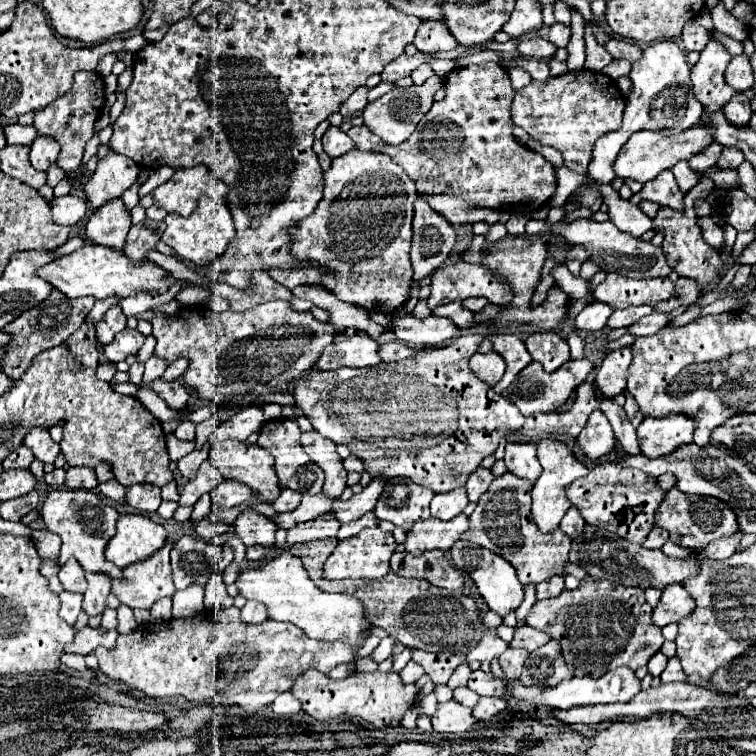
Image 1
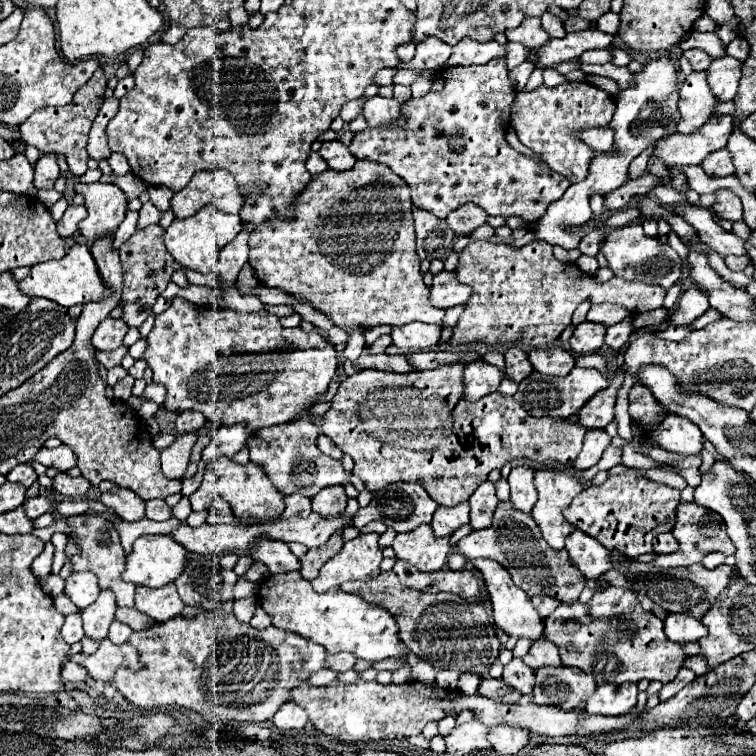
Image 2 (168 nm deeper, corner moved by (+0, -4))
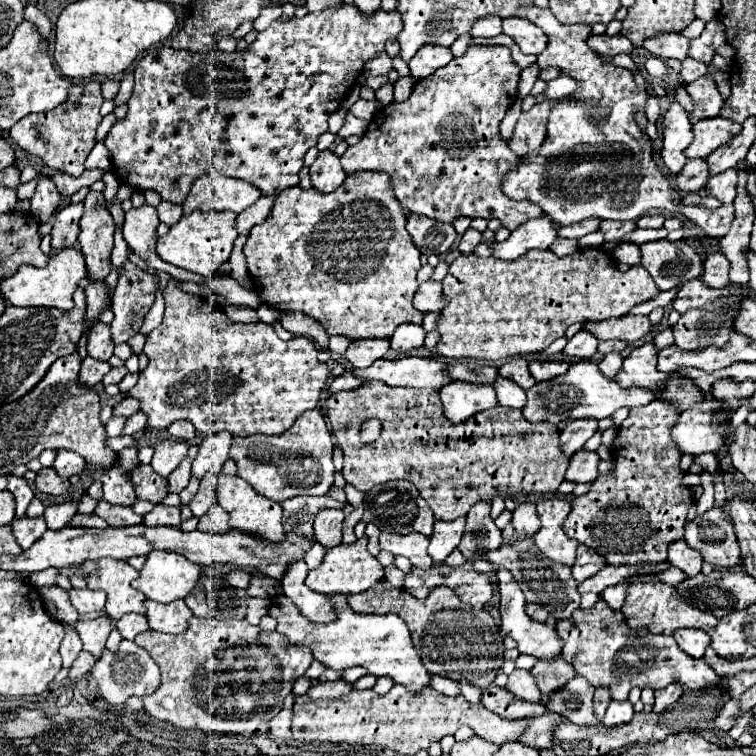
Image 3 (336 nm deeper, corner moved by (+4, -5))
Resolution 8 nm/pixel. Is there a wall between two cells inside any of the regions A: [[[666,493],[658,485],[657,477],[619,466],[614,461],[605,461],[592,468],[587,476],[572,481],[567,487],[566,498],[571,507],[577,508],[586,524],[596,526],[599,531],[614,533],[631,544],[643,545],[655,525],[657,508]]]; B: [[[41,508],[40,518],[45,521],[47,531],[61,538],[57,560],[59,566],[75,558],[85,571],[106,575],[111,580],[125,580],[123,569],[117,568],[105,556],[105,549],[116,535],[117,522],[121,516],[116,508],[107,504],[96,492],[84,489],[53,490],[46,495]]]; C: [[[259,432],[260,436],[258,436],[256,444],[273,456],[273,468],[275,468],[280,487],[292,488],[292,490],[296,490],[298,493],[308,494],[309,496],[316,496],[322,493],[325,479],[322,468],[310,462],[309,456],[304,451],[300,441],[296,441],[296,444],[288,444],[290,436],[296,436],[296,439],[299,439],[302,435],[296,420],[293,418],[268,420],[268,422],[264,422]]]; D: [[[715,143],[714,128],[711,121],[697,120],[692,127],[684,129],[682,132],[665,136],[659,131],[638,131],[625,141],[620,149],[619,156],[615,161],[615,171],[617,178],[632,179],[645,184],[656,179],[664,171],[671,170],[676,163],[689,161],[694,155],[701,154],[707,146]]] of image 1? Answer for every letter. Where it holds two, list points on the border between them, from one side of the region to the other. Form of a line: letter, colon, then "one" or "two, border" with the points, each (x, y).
A: one
B: one
C: one
D: one

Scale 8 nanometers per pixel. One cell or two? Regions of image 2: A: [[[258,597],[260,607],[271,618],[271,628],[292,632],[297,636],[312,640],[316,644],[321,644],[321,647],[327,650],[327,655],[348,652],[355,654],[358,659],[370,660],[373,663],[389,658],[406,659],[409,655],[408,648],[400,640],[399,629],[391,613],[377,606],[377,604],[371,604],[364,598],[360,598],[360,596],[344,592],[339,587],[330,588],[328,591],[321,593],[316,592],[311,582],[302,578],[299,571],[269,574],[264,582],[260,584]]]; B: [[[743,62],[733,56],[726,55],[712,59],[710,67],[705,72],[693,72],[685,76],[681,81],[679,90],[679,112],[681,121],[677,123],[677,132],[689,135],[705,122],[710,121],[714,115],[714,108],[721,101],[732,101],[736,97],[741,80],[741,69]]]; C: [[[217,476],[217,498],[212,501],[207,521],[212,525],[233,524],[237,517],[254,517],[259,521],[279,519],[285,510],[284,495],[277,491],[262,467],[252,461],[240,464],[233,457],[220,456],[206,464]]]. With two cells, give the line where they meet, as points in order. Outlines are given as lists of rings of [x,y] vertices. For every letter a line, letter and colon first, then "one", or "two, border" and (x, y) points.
A: one
B: two, border (707, 71), (708, 86), (720, 101)
C: two, border (218, 495), (228, 502), (232, 513), (236, 517)

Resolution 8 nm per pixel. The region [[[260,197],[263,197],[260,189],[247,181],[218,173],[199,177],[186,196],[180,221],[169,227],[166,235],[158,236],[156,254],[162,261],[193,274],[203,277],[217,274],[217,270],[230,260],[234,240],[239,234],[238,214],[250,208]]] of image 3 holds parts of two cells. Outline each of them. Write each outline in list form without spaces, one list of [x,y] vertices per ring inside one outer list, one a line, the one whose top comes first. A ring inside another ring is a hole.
[[[210,173],[199,177],[192,184],[183,203],[183,215],[190,215],[196,210],[233,211],[239,214],[250,208],[260,197],[263,197],[260,189],[252,183]]]
[[[196,210],[190,215],[183,215],[176,225],[169,227],[166,235],[158,236],[156,254],[170,265],[203,277],[211,277],[230,260],[234,240],[239,234],[237,218],[238,214],[233,211]]]

